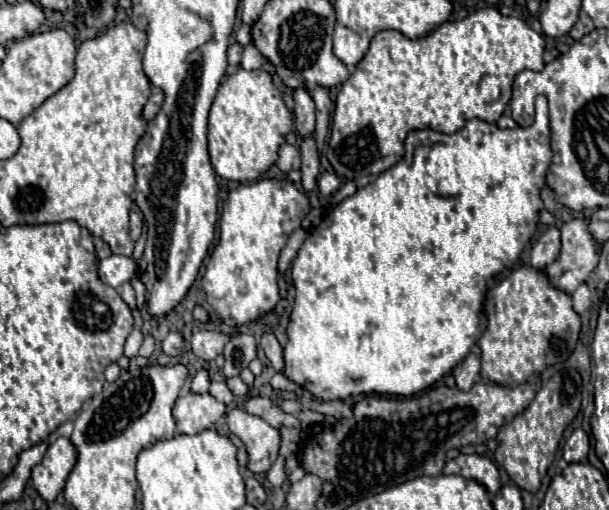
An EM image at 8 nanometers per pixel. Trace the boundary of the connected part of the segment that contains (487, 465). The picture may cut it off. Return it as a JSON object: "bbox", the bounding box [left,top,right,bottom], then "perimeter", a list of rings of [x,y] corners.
{"bbox":[442,454,500,494],"perimeter":[[[460,454],[458,458],[448,460],[442,472],[444,474],[460,474],[464,478],[474,478],[476,482],[486,486],[486,490],[490,494],[496,494],[500,490],[498,468],[486,456],[478,456],[478,454],[466,456],[466,454]]]}

